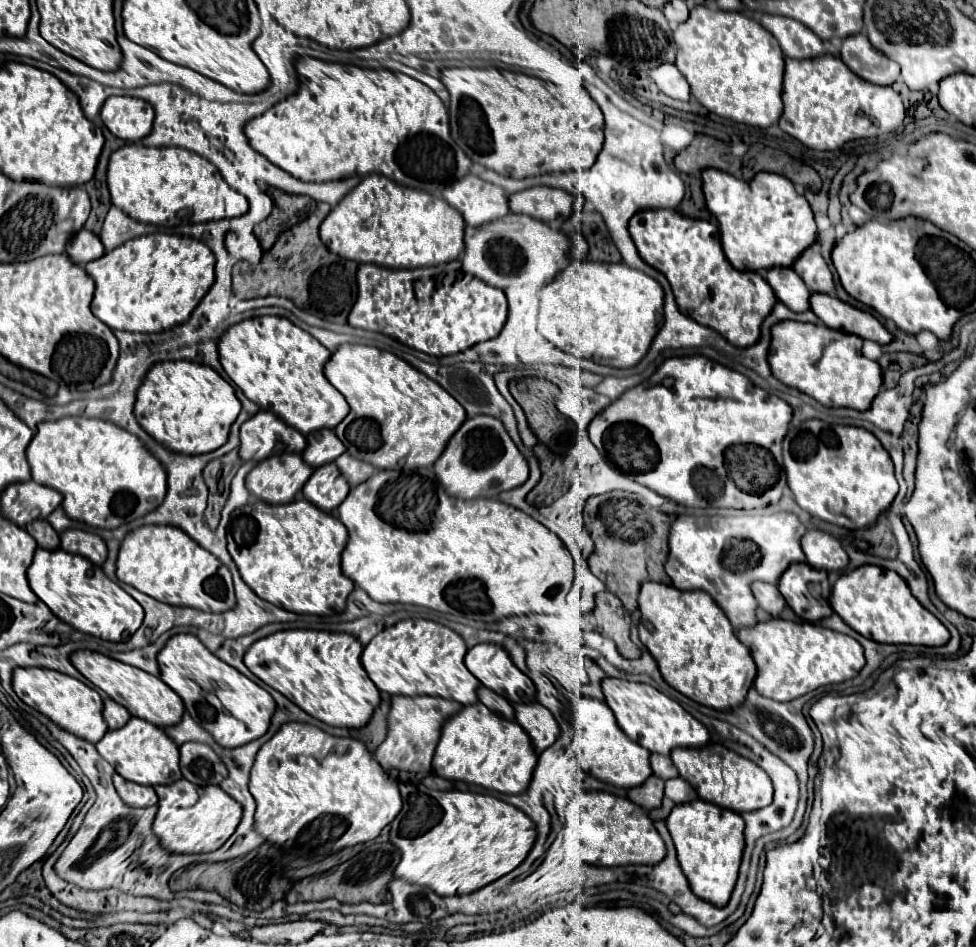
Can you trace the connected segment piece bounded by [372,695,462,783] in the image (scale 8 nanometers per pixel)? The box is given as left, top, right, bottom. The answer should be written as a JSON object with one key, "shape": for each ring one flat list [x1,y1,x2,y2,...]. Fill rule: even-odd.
{"shape":[[392,697,388,713,388,735,372,753,384,771,396,781,422,779,432,771,432,755,440,739,440,729,448,717,462,709,460,703,446,701,440,697]]}

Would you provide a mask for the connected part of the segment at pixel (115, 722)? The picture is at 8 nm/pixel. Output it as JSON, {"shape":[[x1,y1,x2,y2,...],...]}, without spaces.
{"shape":[[106,699,104,701,104,719,110,729,118,729,118,727,126,725,126,721,130,719,130,713,122,705,118,705,116,701]]}

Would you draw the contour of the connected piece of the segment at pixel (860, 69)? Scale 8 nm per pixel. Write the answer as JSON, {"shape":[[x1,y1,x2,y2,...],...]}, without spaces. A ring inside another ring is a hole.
{"shape":[[862,33,846,37,840,45,840,53,846,67,868,83,892,85,900,75,898,63,874,49,868,37]]}

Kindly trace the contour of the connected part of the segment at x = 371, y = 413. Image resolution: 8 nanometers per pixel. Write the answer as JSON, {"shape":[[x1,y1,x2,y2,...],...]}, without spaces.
{"shape":[[342,345,326,363,324,367,326,379,344,395,346,403,350,405,350,413,344,417,342,423,334,429,338,439,342,439,346,451,376,469,420,469,420,467,432,467,434,461,442,455,448,439,460,429,460,425,466,421,466,411,462,405,438,383,434,383,430,377,422,375,418,369,414,369,404,359,380,351,370,345]]}

